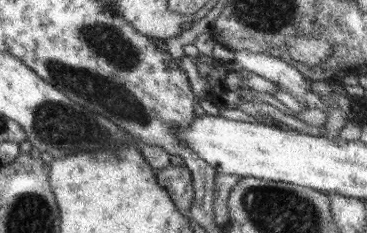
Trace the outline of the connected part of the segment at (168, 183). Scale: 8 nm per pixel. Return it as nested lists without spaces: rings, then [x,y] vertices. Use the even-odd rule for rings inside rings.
[[[170,165],[162,170],[155,171],[155,177],[157,178],[158,184],[161,184],[166,188],[170,199],[174,202],[176,209],[184,216],[190,216],[190,208],[194,206],[194,196],[195,192],[193,189],[193,180],[191,177],[191,172],[184,166]]]

